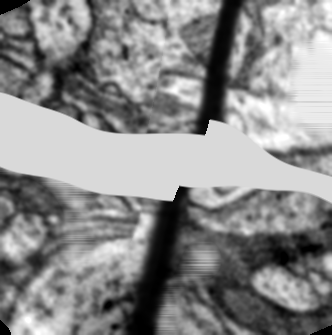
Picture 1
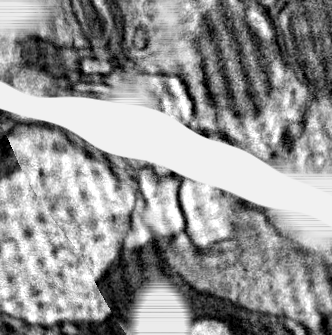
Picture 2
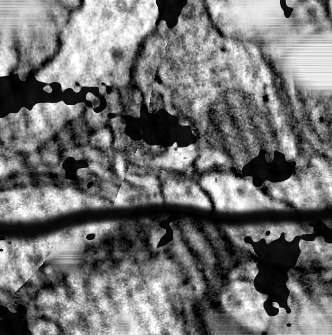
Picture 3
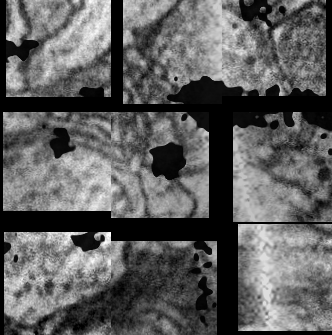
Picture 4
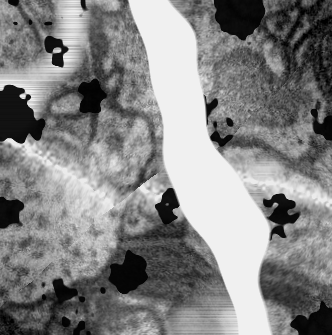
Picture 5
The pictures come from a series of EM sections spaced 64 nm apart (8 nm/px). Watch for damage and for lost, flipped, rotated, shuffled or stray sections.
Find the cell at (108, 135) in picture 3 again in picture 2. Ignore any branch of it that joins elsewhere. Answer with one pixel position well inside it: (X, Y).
(89, 66)

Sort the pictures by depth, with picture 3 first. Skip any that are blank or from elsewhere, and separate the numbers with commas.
3, 4, 1, 5, 2

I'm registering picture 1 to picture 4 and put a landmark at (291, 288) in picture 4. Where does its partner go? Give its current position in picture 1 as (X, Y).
(309, 231)

